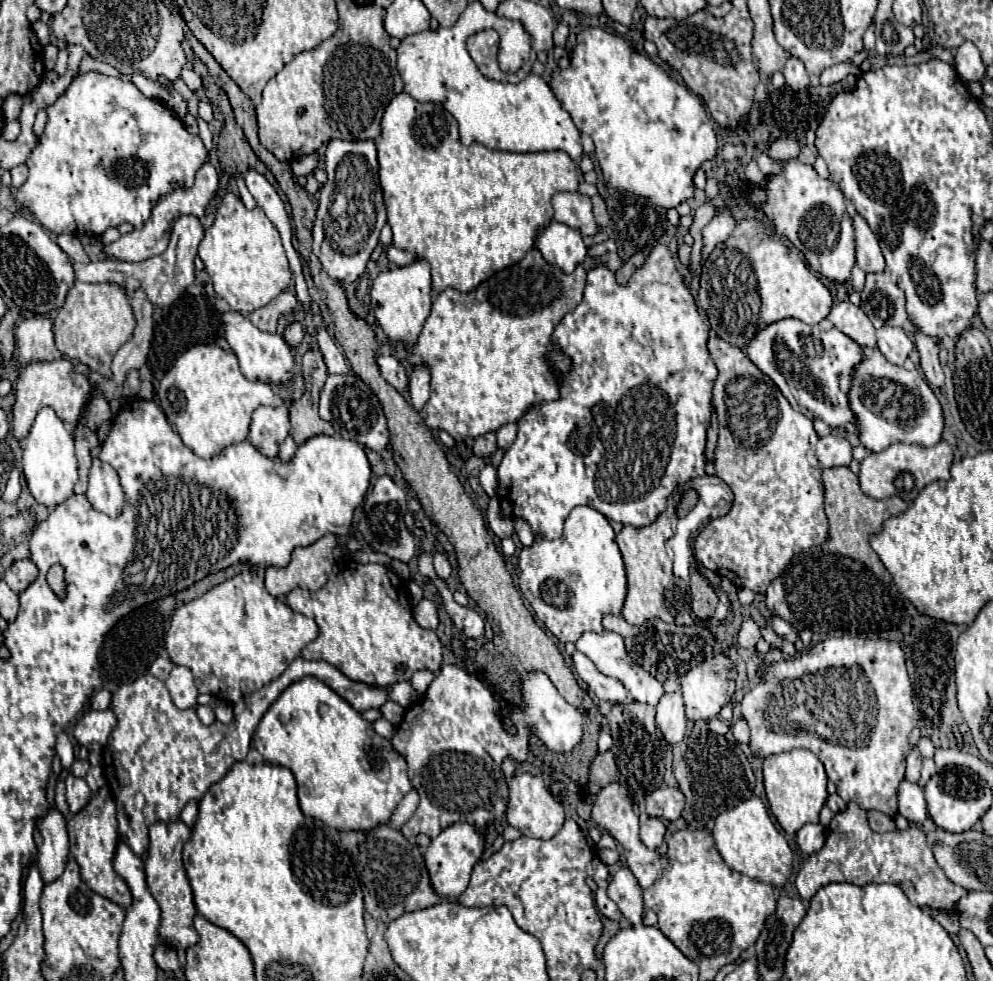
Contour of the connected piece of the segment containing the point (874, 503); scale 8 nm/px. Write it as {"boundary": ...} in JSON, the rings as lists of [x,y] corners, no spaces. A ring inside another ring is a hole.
{"boundary":[[[849,467],[823,469],[823,485],[829,539],[817,549],[795,557],[789,569],[769,585],[765,593],[767,609],[771,615],[799,627],[799,631],[811,629],[821,637],[861,635],[865,639],[881,637],[901,641],[913,625],[917,611],[905,603],[879,555],[871,551],[869,557],[869,531],[871,535],[881,533],[887,517],[903,513],[907,503],[901,497],[873,499],[865,495],[859,487],[857,475],[851,473]]]}

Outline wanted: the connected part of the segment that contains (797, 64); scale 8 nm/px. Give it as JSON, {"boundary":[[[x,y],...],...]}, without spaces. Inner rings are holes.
{"boundary":[[[795,57],[787,59],[785,69],[783,69],[783,75],[785,75],[785,83],[791,89],[795,89],[795,91],[809,87],[809,73],[807,73],[805,65],[799,59],[795,59]]]}

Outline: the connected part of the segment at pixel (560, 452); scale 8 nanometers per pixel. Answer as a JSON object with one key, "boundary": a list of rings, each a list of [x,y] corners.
{"boundary":[[[657,245],[651,249],[645,265],[633,273],[633,277],[629,279],[629,283],[625,287],[617,285],[615,273],[609,271],[605,265],[591,269],[587,273],[583,301],[577,305],[577,309],[573,313],[567,313],[563,317],[563,321],[557,325],[557,329],[553,333],[553,343],[557,343],[563,349],[563,353],[567,353],[571,357],[571,371],[561,377],[561,399],[551,401],[551,403],[539,403],[521,417],[521,421],[517,423],[519,425],[517,439],[509,447],[509,451],[505,451],[503,461],[497,469],[497,475],[499,475],[497,497],[501,503],[503,515],[507,515],[511,519],[521,517],[521,519],[529,521],[529,525],[533,527],[533,533],[545,535],[547,539],[561,537],[563,523],[565,523],[567,515],[571,513],[571,509],[577,505],[591,505],[597,511],[601,511],[607,519],[613,519],[621,525],[633,525],[633,527],[651,525],[659,517],[659,513],[665,511],[665,501],[673,493],[673,489],[679,485],[681,477],[693,479],[693,477],[705,475],[705,439],[707,439],[705,431],[707,431],[707,423],[709,423],[709,415],[711,415],[711,409],[709,409],[711,407],[711,389],[718,376],[717,367],[711,361],[709,351],[707,351],[707,337],[709,337],[709,325],[707,325],[705,317],[701,315],[689,287],[685,285],[683,277],[679,275],[679,271],[675,267],[673,255],[669,253],[669,249],[665,245]]]}

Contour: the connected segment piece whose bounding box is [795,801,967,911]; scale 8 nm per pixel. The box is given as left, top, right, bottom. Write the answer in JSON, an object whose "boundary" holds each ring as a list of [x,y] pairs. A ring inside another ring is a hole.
{"boundary":[[[849,801],[845,811],[839,811],[833,815],[833,821],[827,829],[827,841],[825,847],[811,855],[797,879],[795,885],[799,889],[801,899],[811,899],[821,887],[829,883],[853,883],[853,885],[867,885],[867,883],[895,883],[899,885],[909,901],[917,907],[935,907],[951,911],[955,901],[967,893],[965,889],[959,889],[955,883],[951,883],[945,873],[939,869],[927,841],[925,833],[919,827],[911,827],[907,831],[899,833],[875,833],[869,827],[867,811],[859,807],[859,803]]]}

